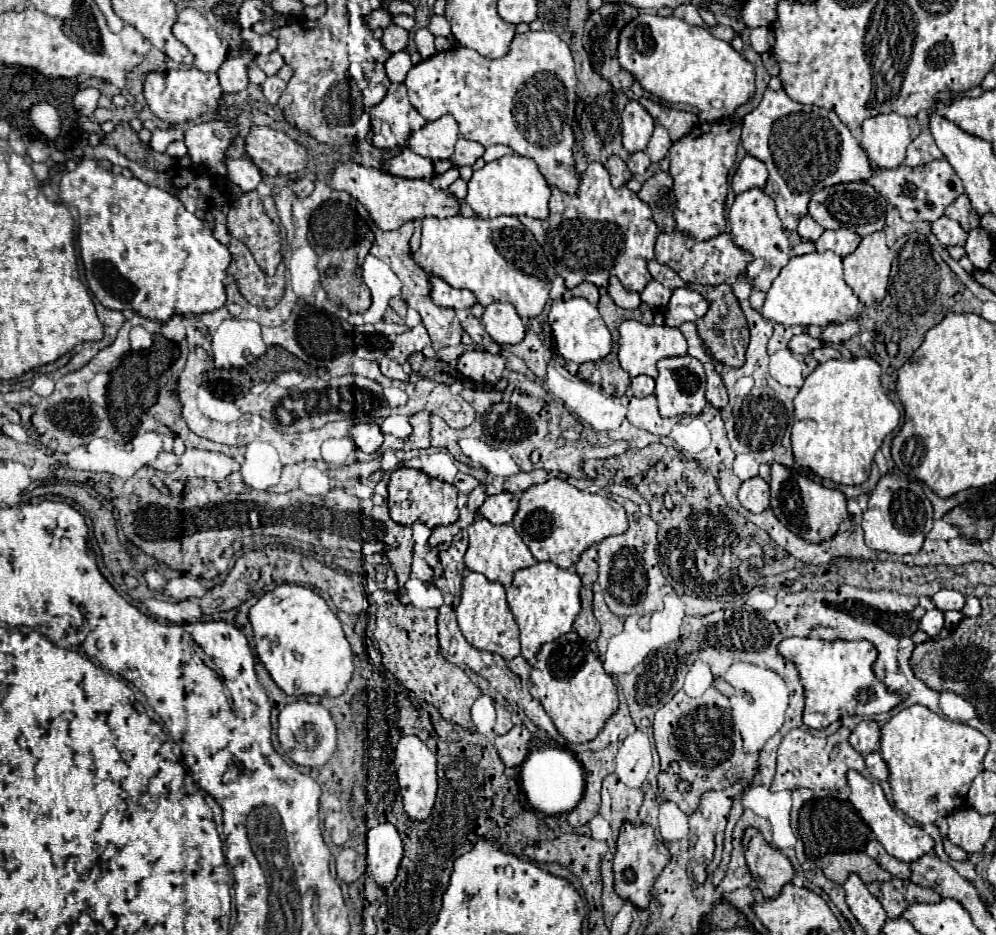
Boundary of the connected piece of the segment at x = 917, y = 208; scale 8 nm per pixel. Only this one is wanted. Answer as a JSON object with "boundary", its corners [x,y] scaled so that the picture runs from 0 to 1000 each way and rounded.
{"boundary":[[[940,171],[920,180],[906,175],[898,182],[886,182],[876,175],[876,188],[863,195],[871,195],[894,220],[898,220],[904,227],[904,233],[908,237],[920,237],[920,235],[938,237],[948,229],[950,220],[956,218],[968,205],[962,186],[956,182],[956,178],[950,171]]]}

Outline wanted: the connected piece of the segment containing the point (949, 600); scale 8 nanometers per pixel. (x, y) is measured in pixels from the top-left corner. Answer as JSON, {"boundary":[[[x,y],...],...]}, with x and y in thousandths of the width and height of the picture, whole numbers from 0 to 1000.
{"boundary":[[[942,631],[938,637],[936,637],[936,644],[942,652],[950,655],[950,652],[966,652],[968,648],[968,635],[960,633],[960,631]]]}

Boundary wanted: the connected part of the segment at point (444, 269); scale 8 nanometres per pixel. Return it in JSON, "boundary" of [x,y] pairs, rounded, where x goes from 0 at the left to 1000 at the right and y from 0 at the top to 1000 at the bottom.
{"boundary":[[[454,231],[454,233],[426,233],[424,235],[424,261],[416,270],[416,280],[434,295],[444,297],[454,308],[468,308],[472,310],[484,327],[494,323],[512,323],[518,327],[522,340],[536,340],[544,334],[546,325],[550,323],[552,306],[558,295],[556,284],[550,280],[544,263],[538,259],[536,250],[516,231],[500,231],[500,233],[468,233],[468,231]]]}

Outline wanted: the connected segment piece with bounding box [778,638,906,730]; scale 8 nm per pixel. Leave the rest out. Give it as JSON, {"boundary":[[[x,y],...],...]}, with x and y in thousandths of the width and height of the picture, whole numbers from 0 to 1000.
{"boundary":[[[787,682],[781,697],[795,706],[803,719],[809,755],[807,774],[811,779],[831,779],[845,766],[876,766],[882,761],[894,761],[902,749],[910,742],[896,740],[876,717],[880,708],[880,693],[871,684],[823,684],[823,682]]]}

